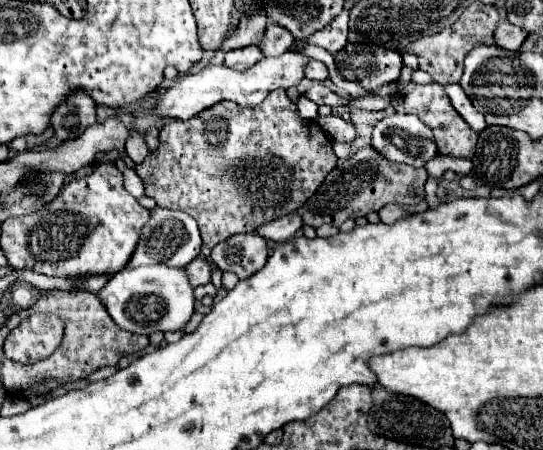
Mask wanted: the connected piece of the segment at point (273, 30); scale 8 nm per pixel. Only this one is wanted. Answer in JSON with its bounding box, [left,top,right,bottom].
[258,24,294,56]

